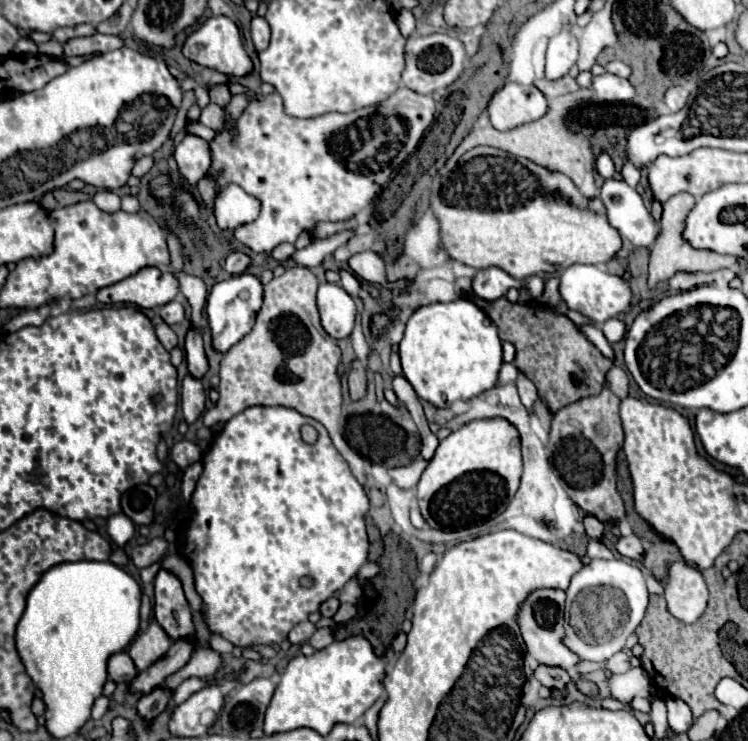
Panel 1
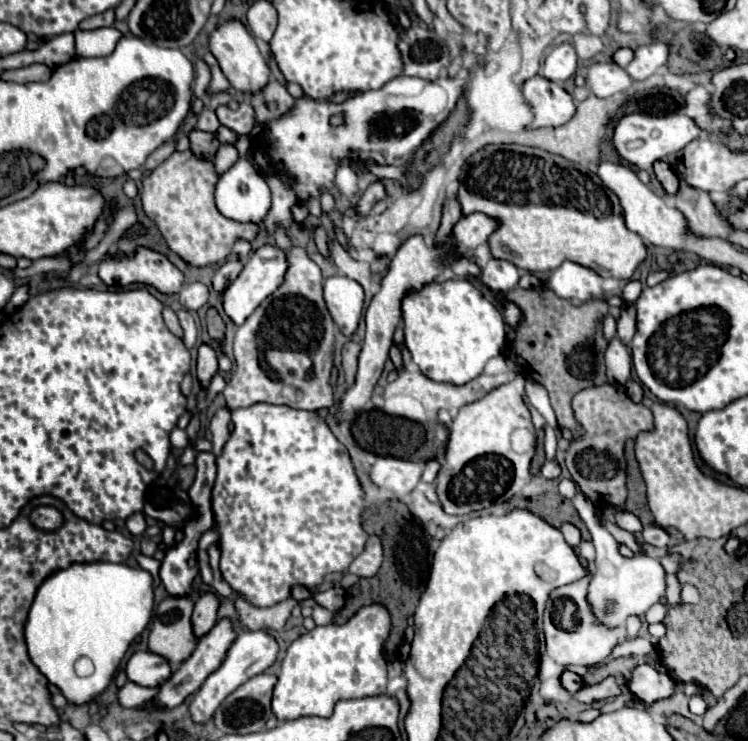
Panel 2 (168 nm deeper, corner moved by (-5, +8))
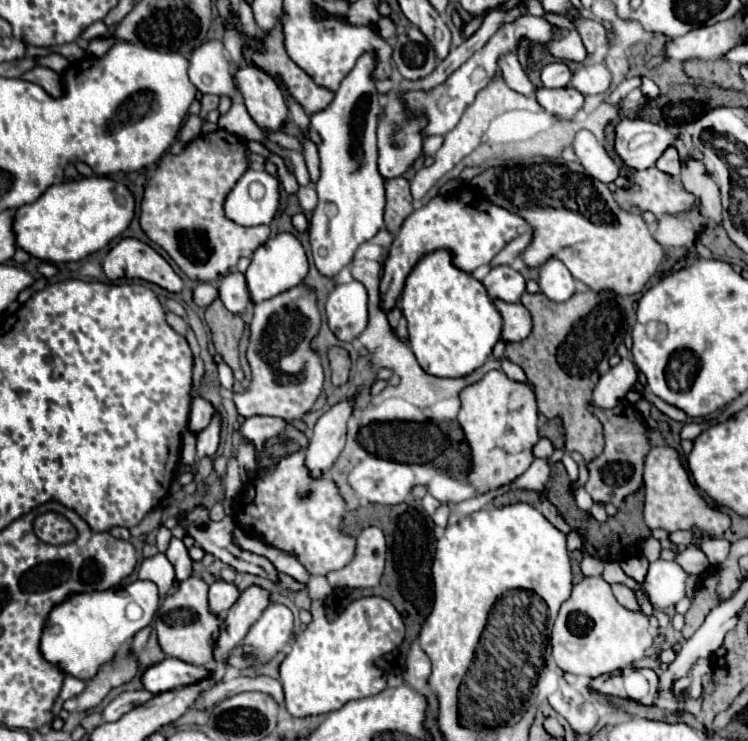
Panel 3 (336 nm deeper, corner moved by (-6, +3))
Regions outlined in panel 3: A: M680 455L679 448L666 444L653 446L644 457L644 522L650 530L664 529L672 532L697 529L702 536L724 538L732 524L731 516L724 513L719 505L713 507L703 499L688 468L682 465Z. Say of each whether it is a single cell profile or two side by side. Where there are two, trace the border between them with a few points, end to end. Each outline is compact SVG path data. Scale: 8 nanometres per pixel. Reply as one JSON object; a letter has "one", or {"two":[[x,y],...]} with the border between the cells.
{"A":"one"}

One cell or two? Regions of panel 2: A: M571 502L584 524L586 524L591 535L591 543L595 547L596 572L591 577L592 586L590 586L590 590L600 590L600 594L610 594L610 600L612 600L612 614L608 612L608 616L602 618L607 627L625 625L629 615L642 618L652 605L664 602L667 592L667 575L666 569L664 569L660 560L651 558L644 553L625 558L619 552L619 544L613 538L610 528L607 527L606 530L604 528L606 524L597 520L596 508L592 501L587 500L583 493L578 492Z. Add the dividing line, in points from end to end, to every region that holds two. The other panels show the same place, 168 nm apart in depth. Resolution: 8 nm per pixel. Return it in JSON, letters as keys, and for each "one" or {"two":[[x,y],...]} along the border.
{"A":"one"}

